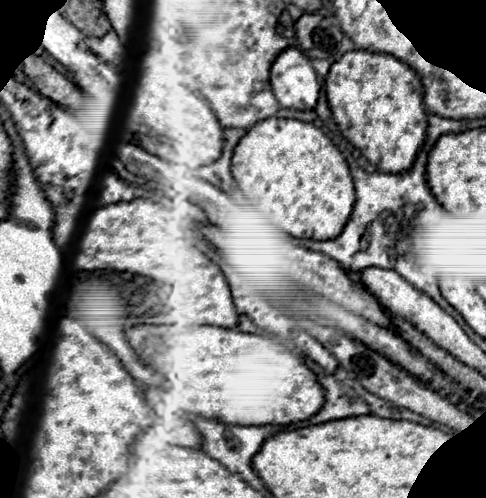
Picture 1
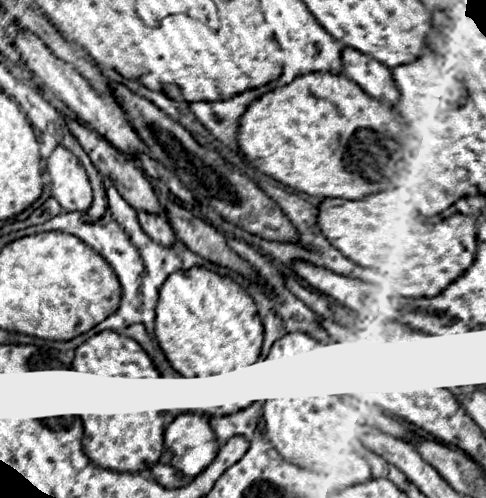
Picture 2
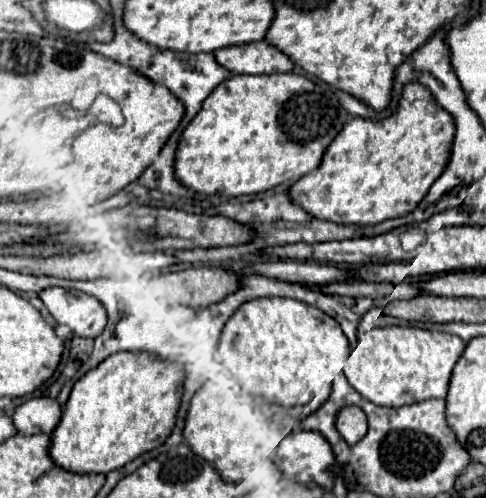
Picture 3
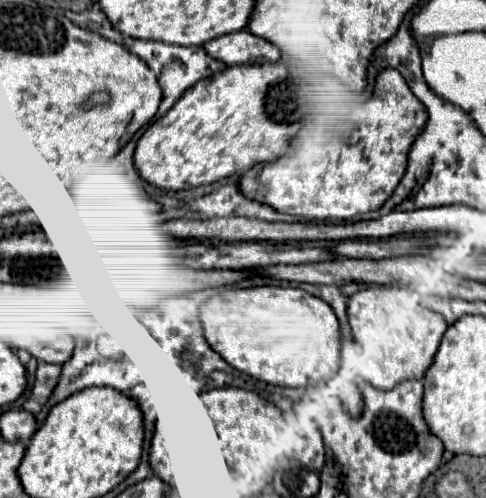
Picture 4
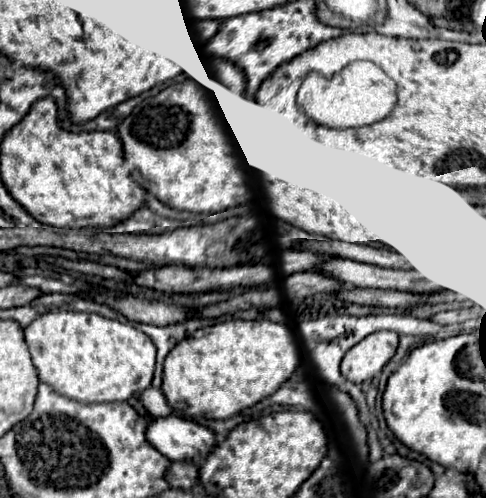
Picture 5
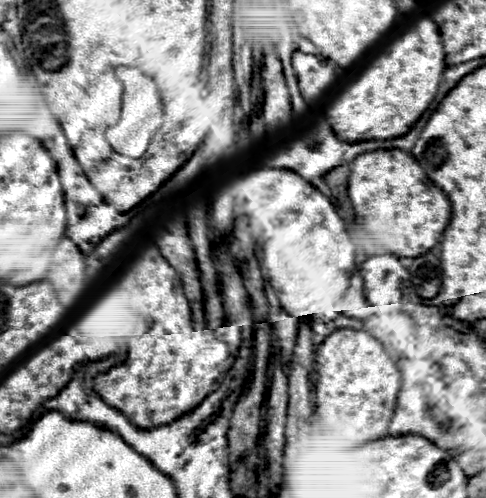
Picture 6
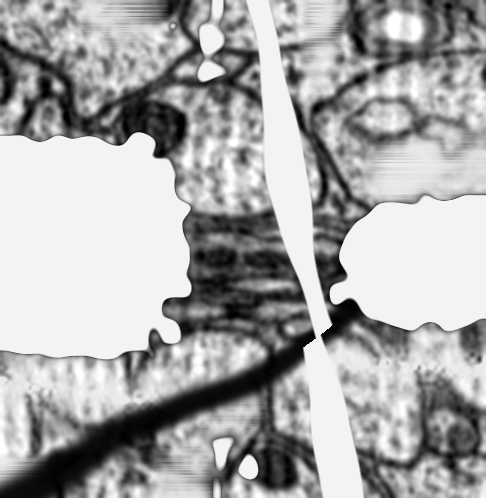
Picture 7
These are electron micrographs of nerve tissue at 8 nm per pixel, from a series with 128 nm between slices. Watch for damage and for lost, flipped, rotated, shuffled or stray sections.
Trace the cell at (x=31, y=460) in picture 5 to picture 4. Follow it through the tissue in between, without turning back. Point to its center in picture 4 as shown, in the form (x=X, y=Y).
(x=383, y=458)

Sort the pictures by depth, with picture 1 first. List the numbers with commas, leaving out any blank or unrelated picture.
1, 4, 6, 3, 2, 7, 5

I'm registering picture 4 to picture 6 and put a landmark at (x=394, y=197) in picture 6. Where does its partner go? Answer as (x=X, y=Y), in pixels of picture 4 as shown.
(x=248, y=431)

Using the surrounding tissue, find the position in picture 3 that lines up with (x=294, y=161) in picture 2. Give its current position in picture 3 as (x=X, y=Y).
(x=261, y=169)

